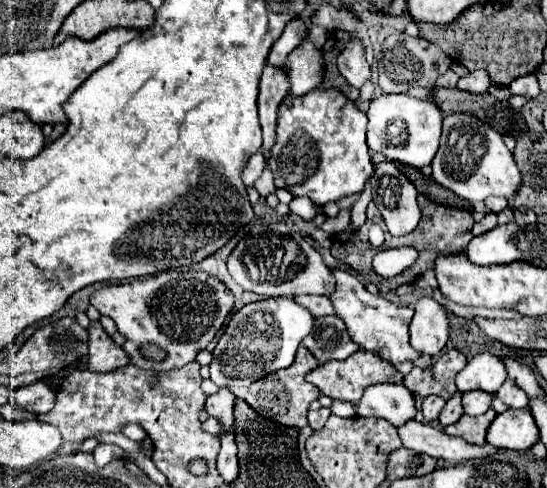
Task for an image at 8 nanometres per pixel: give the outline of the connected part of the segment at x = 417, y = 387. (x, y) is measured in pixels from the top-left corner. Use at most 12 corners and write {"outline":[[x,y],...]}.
{"outline":[[446,350],[428,368],[414,366],[404,384],[416,398],[450,400],[466,356]]}

